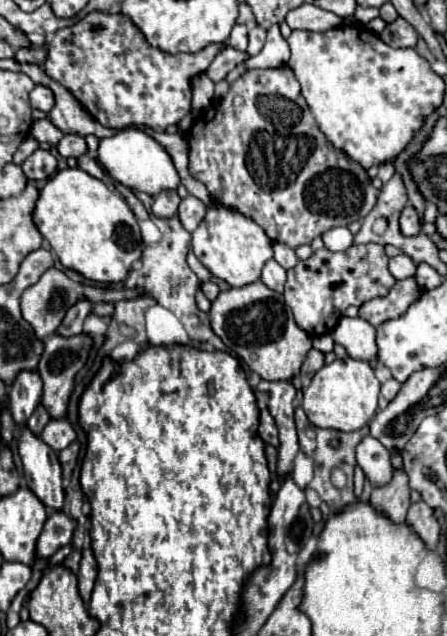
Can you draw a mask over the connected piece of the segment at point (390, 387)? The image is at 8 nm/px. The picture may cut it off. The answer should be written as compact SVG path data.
M388 378L384 384L382 384L382 390L380 390L380 400L378 400L378 408L386 408L388 402L398 394L400 390L400 382L396 382L396 378Z

